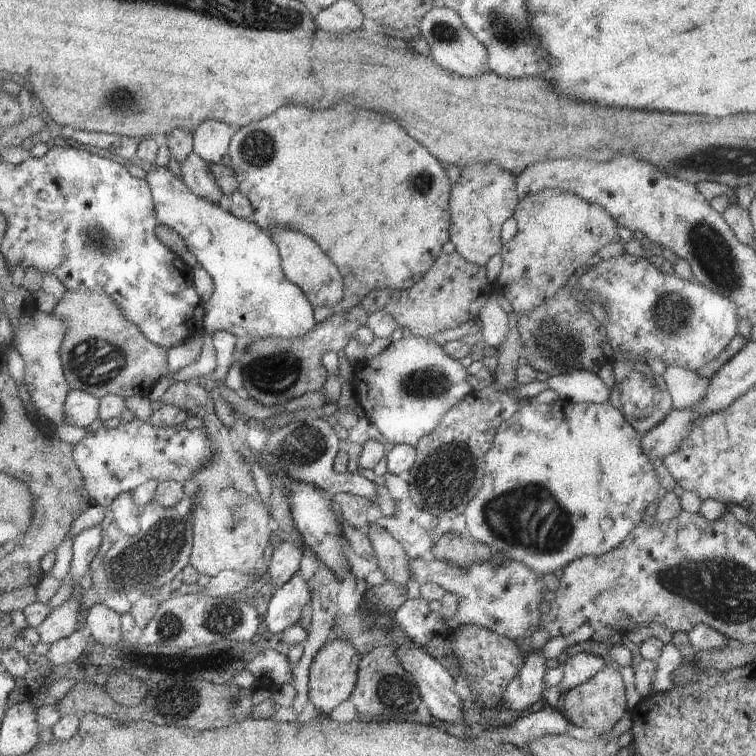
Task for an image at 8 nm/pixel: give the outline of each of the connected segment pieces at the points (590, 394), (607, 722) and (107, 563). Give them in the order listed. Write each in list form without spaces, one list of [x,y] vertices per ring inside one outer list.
[[[575,369],[566,373],[554,373],[547,380],[549,389],[556,390],[561,400],[576,403],[597,404],[611,399],[612,391],[594,372]]]
[[[609,662],[591,680],[566,692],[563,712],[578,726],[599,728],[605,733],[610,733],[620,723],[620,720],[630,712],[627,709],[625,682],[623,682],[621,672],[617,669],[618,666],[615,662]]]
[[[186,496],[173,508],[165,508],[155,500],[145,506],[141,511],[140,528],[136,534],[117,538],[106,552],[103,564],[110,585],[119,590],[135,587],[149,592],[167,582],[173,582],[173,578],[181,577],[192,555],[193,509],[193,496]]]

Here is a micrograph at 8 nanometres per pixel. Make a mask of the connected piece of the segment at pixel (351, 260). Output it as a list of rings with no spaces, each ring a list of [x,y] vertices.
[[[341,104],[333,110],[313,110],[305,106],[285,106],[277,110],[273,116],[255,122],[253,126],[244,126],[236,129],[232,143],[230,144],[231,164],[239,179],[240,191],[252,202],[255,214],[255,222],[264,229],[265,232],[271,233],[274,229],[281,226],[295,228],[299,232],[305,232],[307,236],[313,236],[325,248],[325,254],[341,268],[341,274],[345,276],[345,296],[341,301],[339,311],[351,311],[357,307],[364,298],[374,290],[409,290],[415,286],[426,274],[435,266],[438,258],[443,256],[443,246],[451,240],[451,198],[452,188],[449,182],[449,176],[441,162],[415,138],[411,138],[405,128],[399,126],[397,120],[385,116],[385,114],[375,114],[369,110],[359,110],[351,104]]]

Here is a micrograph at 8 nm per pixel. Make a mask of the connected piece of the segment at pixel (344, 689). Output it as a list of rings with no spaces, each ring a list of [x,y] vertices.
[[[336,635],[318,650],[310,668],[310,700],[318,712],[329,715],[340,704],[350,700],[357,688],[361,657],[351,641]]]

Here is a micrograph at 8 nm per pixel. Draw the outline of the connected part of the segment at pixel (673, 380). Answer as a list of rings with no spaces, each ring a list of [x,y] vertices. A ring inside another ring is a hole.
[[[677,365],[666,366],[661,376],[666,384],[666,391],[670,394],[673,409],[694,407],[704,397],[709,384],[709,379]]]

